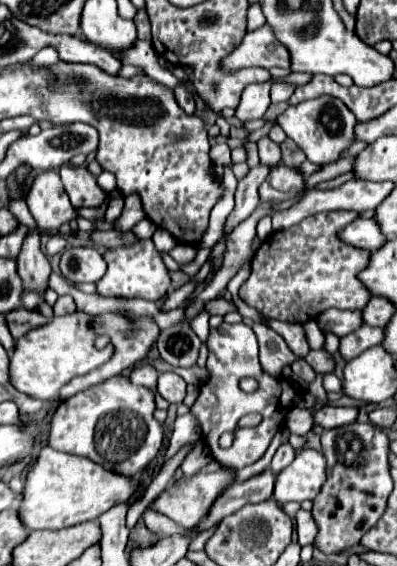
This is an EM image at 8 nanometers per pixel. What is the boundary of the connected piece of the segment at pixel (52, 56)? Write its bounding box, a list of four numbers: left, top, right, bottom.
[30,45,58,67]

